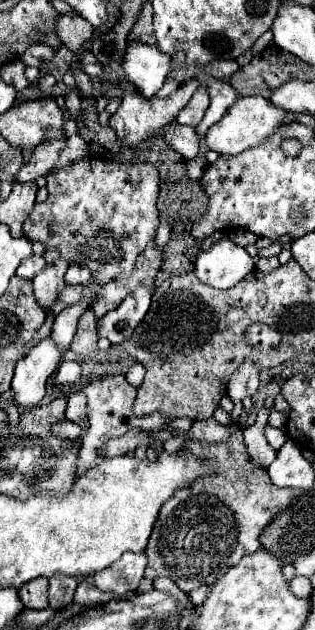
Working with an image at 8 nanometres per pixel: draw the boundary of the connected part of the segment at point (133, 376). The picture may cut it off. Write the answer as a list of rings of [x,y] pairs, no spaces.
[[[134,364],[134,366],[126,372],[126,380],[128,380],[134,388],[138,388],[138,386],[142,384],[142,380],[144,380],[144,366],[142,366],[142,364]]]

